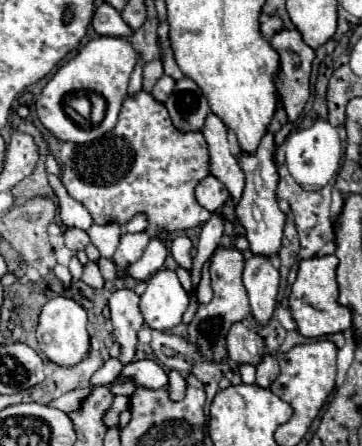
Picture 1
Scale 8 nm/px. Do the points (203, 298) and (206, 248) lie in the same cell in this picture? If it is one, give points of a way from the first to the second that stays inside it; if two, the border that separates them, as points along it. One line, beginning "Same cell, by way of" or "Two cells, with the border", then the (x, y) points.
Two cells, with the border (195, 294), (201, 280), (201, 270), (203, 264), (208, 259), (210, 259)

